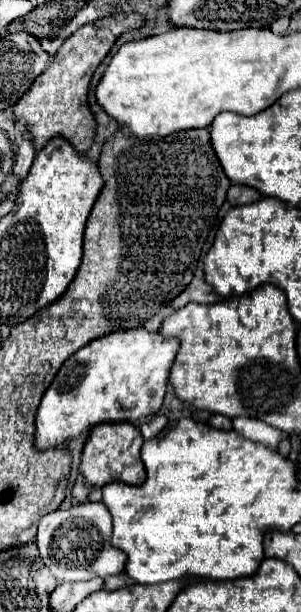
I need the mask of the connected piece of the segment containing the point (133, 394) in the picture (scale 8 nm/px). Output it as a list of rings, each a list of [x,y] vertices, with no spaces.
[[[127,328],[109,332],[109,336],[99,336],[99,340],[91,340],[81,352],[75,352],[65,360],[59,368],[53,384],[47,388],[45,396],[41,398],[41,406],[35,416],[35,444],[37,448],[51,448],[59,444],[67,444],[71,438],[87,432],[89,426],[101,422],[123,422],[123,420],[137,420],[141,416],[155,414],[165,398],[167,382],[169,382],[169,368],[175,360],[177,340],[171,336],[161,336],[161,332],[149,332],[145,328]]]

